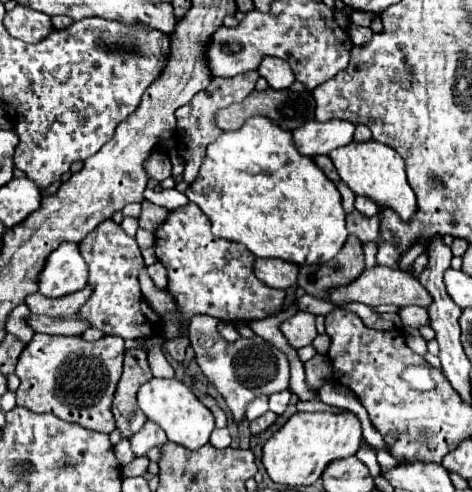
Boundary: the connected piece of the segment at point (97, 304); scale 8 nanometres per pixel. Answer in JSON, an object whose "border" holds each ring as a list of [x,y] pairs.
{"border":[[[104,221],[92,233],[88,233],[88,237],[84,237],[78,247],[90,271],[88,283],[94,287],[92,297],[78,313],[86,317],[96,329],[108,335],[118,335],[122,339],[140,339],[140,333],[144,337],[144,327],[150,329],[150,333],[152,329],[158,329],[158,313],[146,303],[140,293],[138,271],[144,267],[144,261],[136,239],[128,237],[114,221]]]}

